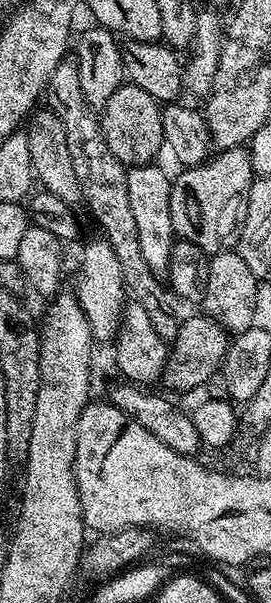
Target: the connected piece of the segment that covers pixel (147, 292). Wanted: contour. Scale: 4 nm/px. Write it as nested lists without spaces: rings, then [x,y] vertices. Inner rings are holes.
[[[65,61],[53,71],[46,88],[46,101],[48,110],[55,114],[65,131],[69,157],[84,204],[88,205],[92,215],[101,225],[104,231],[102,234],[119,261],[125,287],[134,302],[149,312],[150,321],[163,341],[174,342],[179,333],[179,321],[167,309],[166,288],[159,285],[160,278],[146,263],[144,255],[141,254],[140,244],[137,243],[137,223],[133,220],[133,211],[129,206],[126,166],[109,150],[100,118],[93,114],[91,107],[85,103],[81,93],[78,65]]]

